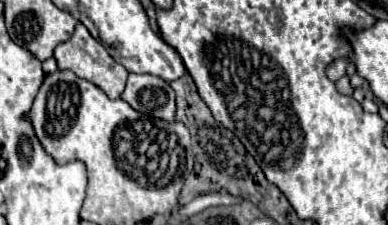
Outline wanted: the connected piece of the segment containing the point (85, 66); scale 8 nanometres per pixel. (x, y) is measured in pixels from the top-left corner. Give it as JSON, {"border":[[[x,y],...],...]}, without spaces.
{"border":[[[79,23],[79,25],[75,27],[75,31],[73,31],[73,35],[71,35],[69,41],[57,45],[53,57],[57,59],[59,69],[69,69],[69,71],[73,71],[73,73],[79,75],[79,77],[83,77],[83,79],[87,79],[87,81],[91,81],[91,83],[97,83],[97,87],[101,87],[111,99],[121,97],[121,93],[123,93],[123,89],[125,89],[125,81],[127,81],[129,71],[127,71],[125,67],[121,67],[121,65],[107,53],[107,49],[105,49],[99,41],[95,41],[95,39],[91,37],[91,33],[87,31],[87,27],[85,27],[83,23]]]}

